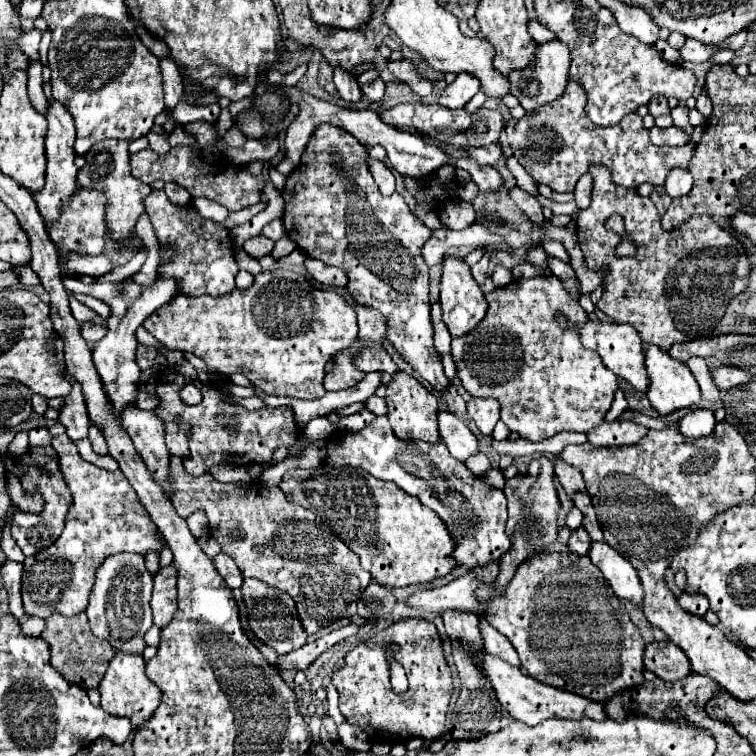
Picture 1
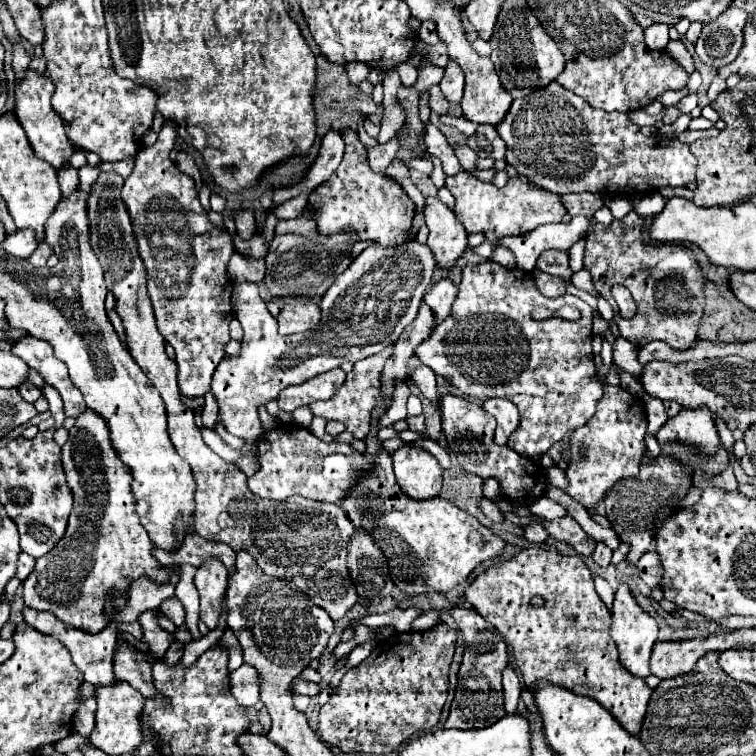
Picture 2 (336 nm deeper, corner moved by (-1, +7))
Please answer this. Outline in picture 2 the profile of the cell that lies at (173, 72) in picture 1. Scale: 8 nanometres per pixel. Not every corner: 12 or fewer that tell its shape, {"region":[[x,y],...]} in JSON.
{"region":[[169,160],[121,188],[157,328],[197,398],[229,342],[235,244]]}

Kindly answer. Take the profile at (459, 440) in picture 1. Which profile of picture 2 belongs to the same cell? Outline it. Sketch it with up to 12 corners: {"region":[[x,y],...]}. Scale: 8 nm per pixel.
{"region":[[427,366],[411,374],[423,396],[439,410],[435,374]]}

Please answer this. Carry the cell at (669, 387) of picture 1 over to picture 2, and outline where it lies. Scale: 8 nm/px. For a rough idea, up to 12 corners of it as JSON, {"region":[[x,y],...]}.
{"region":[[681,408],[655,436],[689,442],[701,454],[719,446],[707,408]]}

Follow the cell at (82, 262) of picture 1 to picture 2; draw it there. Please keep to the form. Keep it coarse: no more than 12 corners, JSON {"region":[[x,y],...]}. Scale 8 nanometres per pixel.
{"region":[[17,230],[3,244],[5,252],[29,258],[39,242],[33,230]]}

